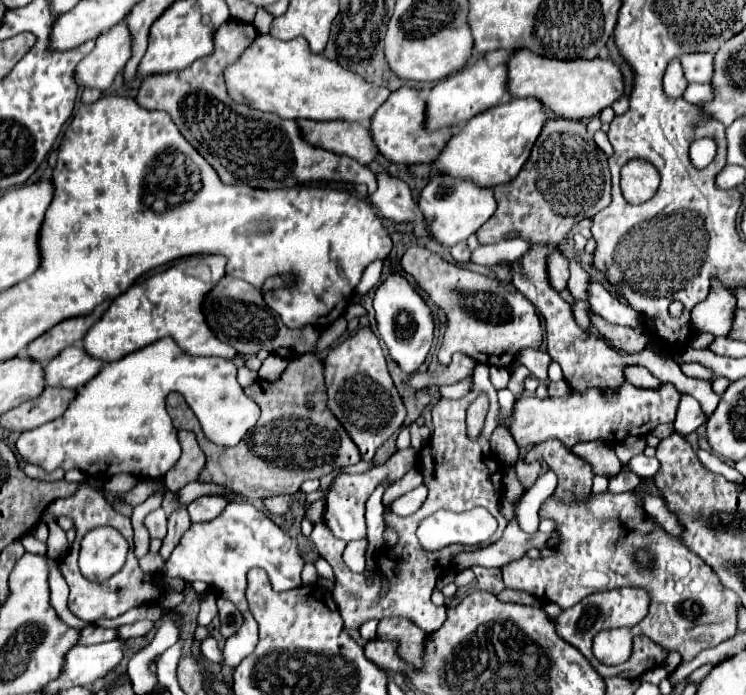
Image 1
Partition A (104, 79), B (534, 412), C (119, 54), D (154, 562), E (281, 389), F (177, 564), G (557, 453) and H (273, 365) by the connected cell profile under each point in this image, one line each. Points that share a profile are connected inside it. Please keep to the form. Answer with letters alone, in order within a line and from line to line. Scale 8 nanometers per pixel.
A C
B
D
E
F
G
H

